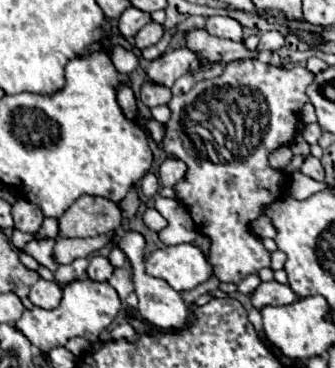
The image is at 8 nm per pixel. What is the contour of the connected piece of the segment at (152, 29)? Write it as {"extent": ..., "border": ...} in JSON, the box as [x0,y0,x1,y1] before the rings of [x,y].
{"extent":[135,21,163,49],"border":[[[151,21],[135,35],[135,47],[137,49],[145,49],[149,45],[155,45],[161,37],[163,37],[163,27],[159,23]]]}

